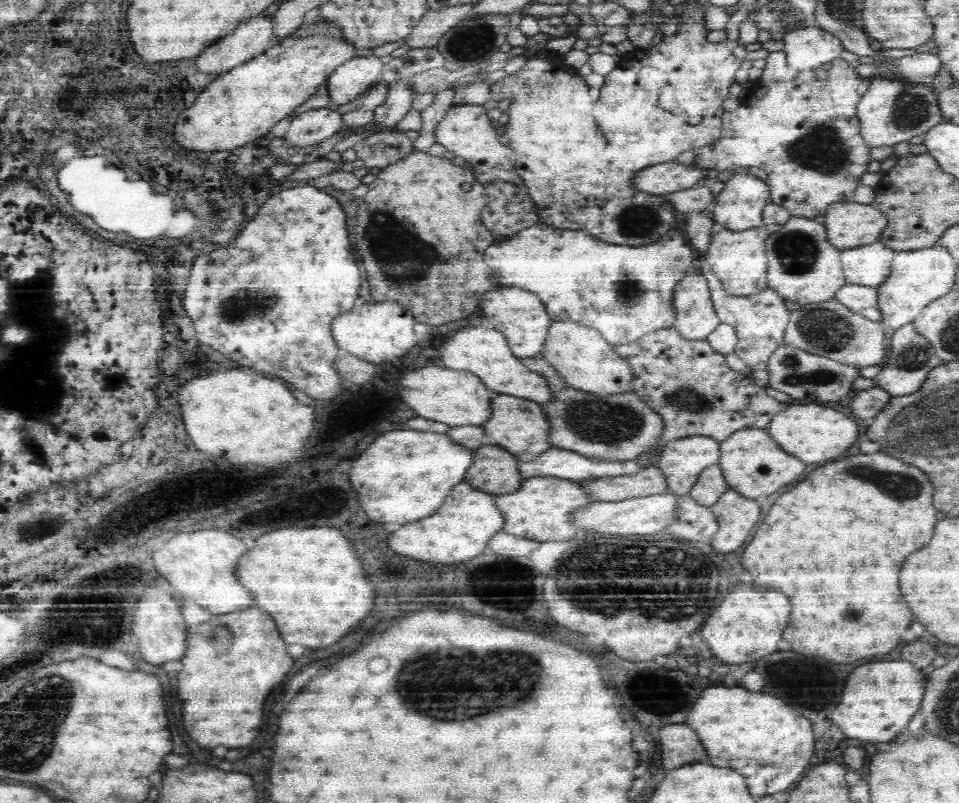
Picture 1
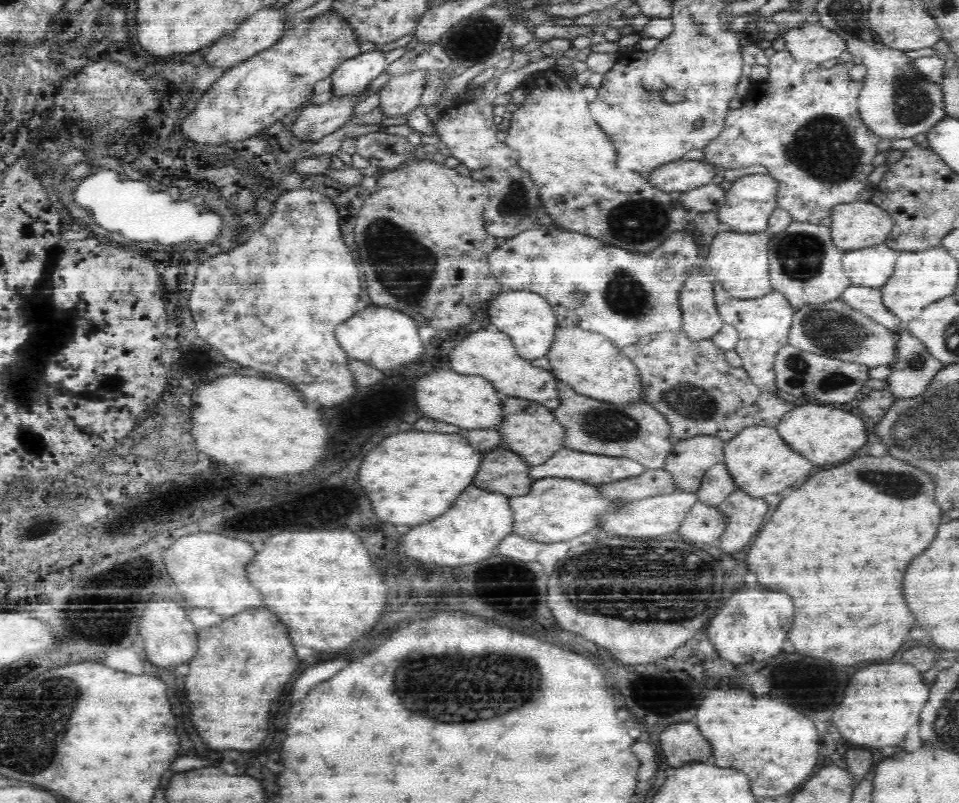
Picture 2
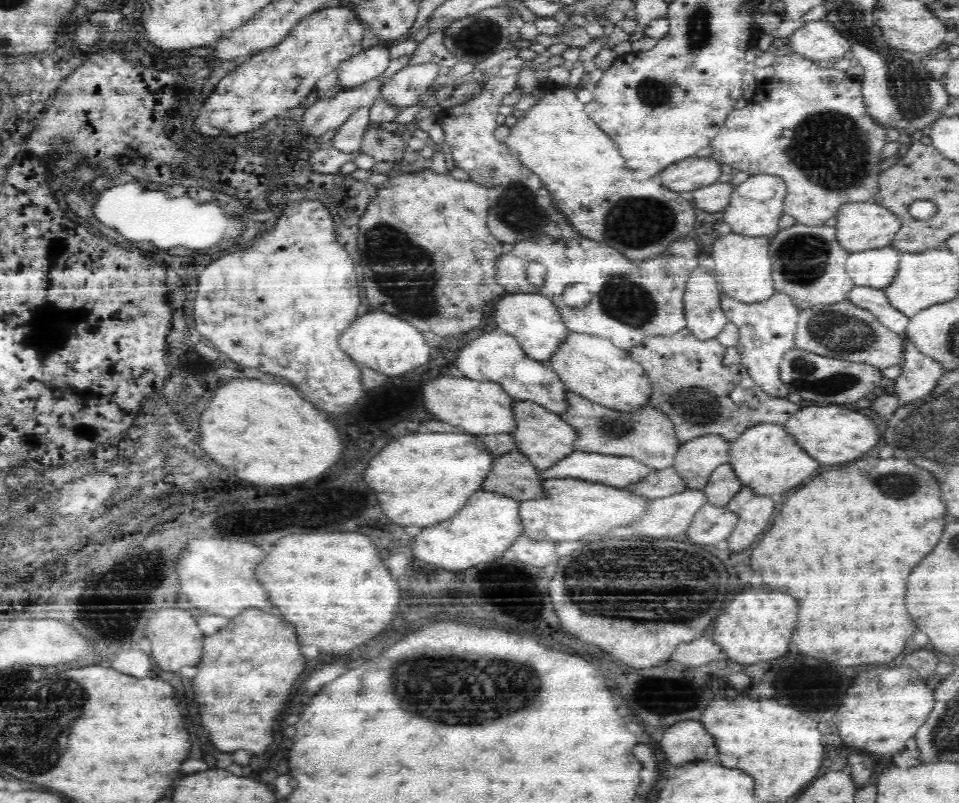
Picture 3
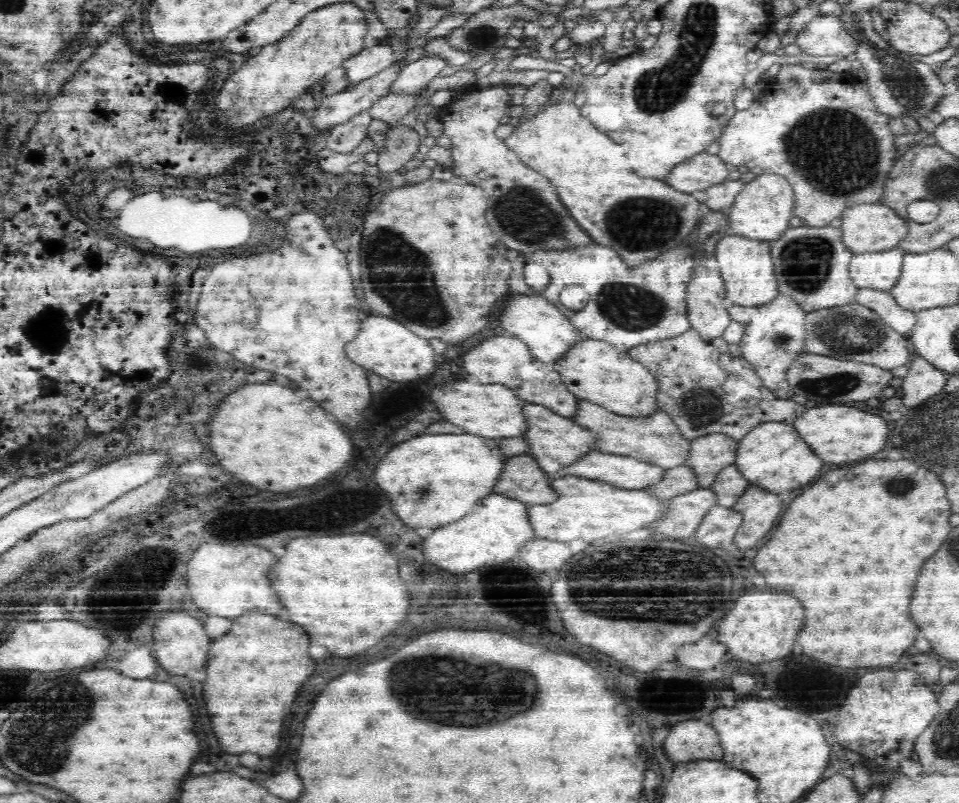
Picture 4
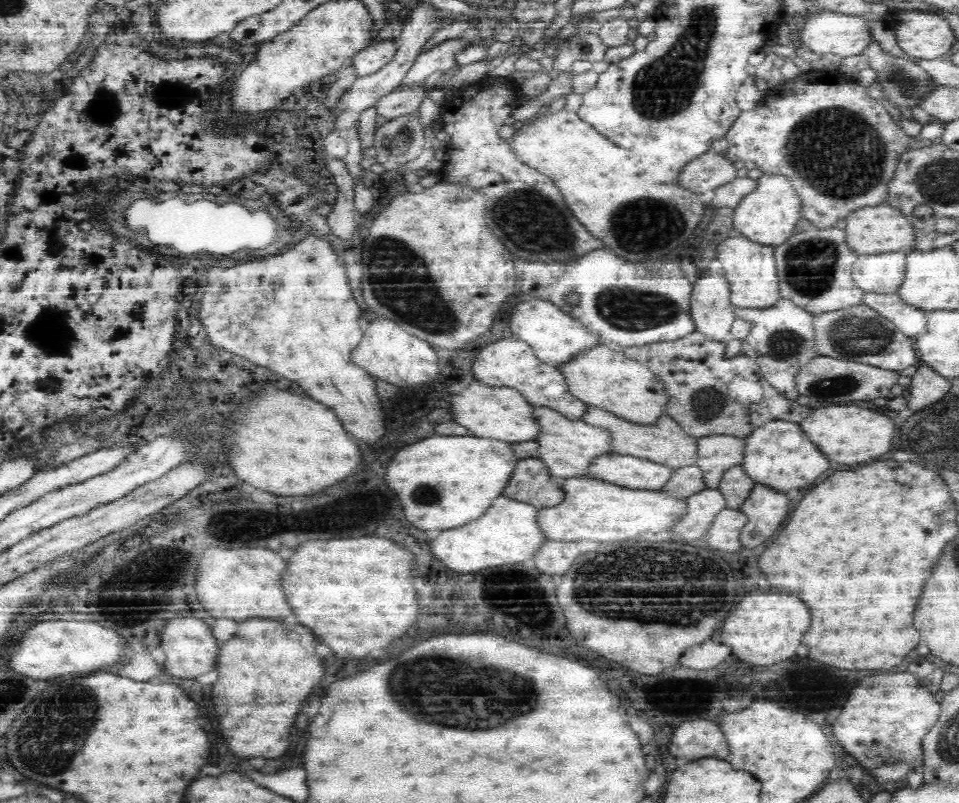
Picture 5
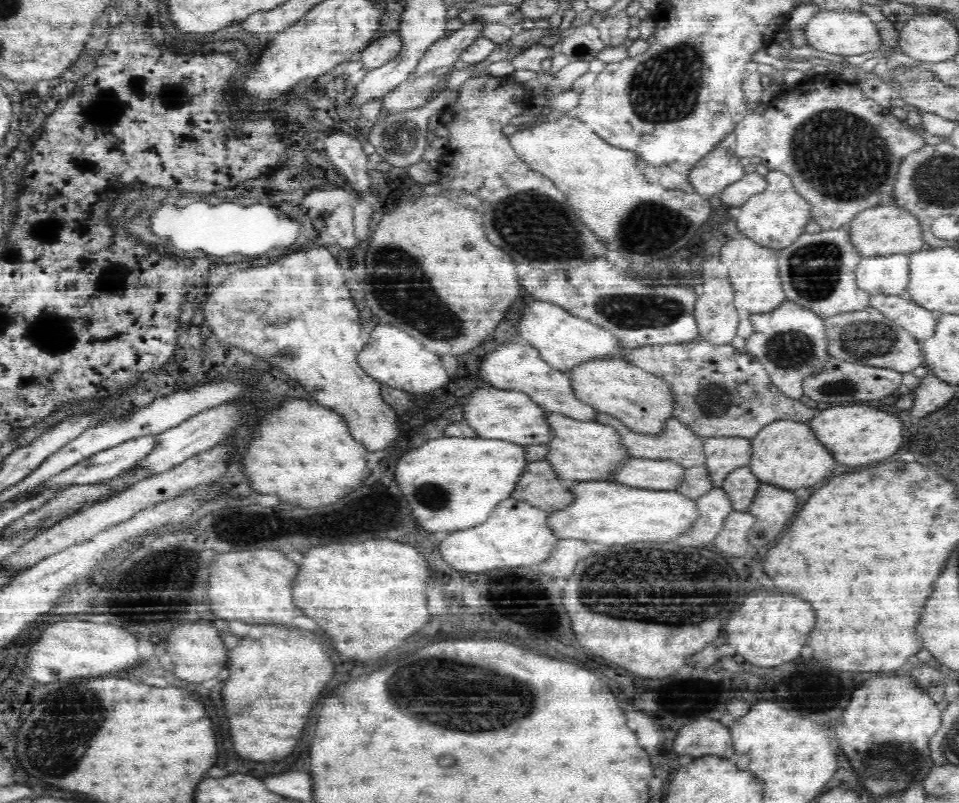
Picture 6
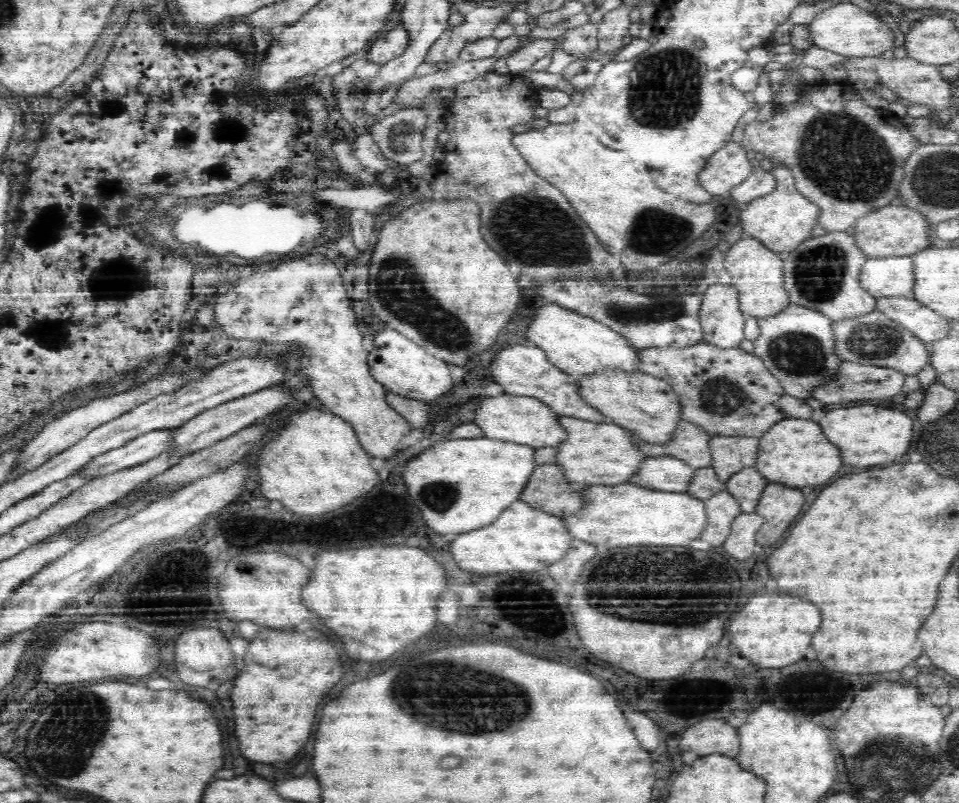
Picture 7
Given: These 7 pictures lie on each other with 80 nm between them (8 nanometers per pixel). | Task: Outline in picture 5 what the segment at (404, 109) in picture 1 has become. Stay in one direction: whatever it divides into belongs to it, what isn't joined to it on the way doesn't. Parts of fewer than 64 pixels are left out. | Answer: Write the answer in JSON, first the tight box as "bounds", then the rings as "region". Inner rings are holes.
{"bounds":[398,39,464,87],"region":[[[453,39],[444,41],[425,53],[418,55],[414,59],[412,66],[408,68],[406,76],[400,80],[398,87],[431,83],[434,76],[450,69],[455,64],[454,54],[462,48],[464,48],[464,45],[458,39]]]}

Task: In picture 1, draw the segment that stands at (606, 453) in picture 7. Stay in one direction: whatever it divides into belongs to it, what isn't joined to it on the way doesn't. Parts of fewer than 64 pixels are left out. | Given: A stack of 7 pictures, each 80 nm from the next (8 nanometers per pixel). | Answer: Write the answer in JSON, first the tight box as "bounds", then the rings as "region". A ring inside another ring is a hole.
{"bounds":[480,394,550,461],"region":[[[492,394],[490,396],[490,414],[488,418],[480,424],[484,429],[484,435],[502,449],[509,452],[518,461],[532,460],[536,454],[542,450],[550,448],[548,443],[548,421],[540,411],[538,403],[510,396],[509,394]]]}

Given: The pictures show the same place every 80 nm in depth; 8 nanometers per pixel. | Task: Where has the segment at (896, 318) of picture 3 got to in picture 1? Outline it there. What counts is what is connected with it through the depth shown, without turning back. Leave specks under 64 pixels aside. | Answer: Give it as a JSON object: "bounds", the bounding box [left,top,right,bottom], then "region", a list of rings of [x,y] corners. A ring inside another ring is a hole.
{"bounds":[833,282,881,322],"region":[[[847,282],[836,290],[833,298],[846,306],[853,314],[869,318],[873,322],[881,320],[876,305],[876,287],[855,285]]]}

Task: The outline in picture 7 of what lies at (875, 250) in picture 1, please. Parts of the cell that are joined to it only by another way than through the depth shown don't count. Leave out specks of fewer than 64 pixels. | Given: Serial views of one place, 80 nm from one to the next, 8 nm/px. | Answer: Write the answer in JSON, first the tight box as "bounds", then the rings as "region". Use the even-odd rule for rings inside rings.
{"bounds":[858,255,911,297],"region":[[[911,255],[867,257],[858,274],[860,286],[872,297],[911,297]]]}

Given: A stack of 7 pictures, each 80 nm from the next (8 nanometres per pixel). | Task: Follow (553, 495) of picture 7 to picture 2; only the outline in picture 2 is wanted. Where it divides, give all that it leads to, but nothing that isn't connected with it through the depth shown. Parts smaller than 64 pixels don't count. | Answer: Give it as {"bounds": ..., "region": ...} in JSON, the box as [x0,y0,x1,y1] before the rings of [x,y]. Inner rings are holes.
{"bounds":[471,446,532,497],"region":[[[498,446],[492,448],[492,450],[481,452],[480,464],[478,464],[476,472],[472,474],[471,482],[482,490],[500,493],[507,497],[524,494],[528,491],[529,484],[532,483],[532,478],[525,472],[527,465],[527,463],[516,456],[512,451],[508,450],[508,448]]]}

